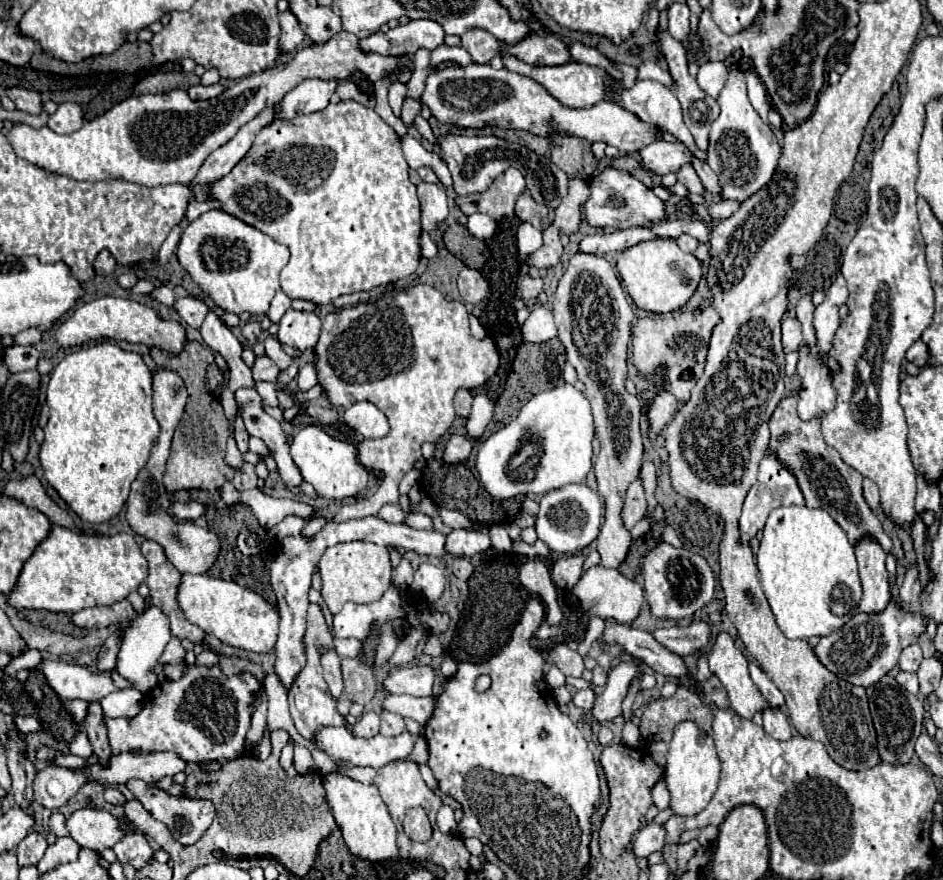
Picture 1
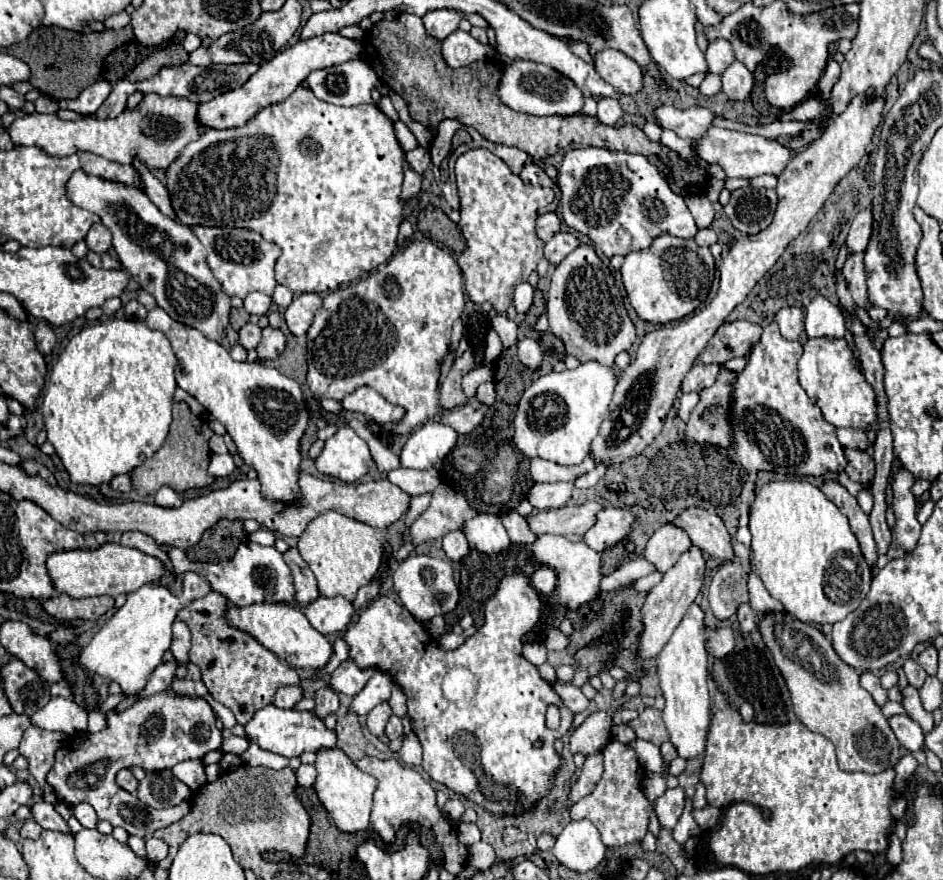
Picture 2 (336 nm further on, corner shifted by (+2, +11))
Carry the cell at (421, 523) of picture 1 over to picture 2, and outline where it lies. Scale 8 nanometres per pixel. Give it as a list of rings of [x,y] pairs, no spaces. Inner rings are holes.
[[[477,514],[465,520],[461,530],[467,536],[469,546],[485,554],[491,554],[491,552],[499,554],[511,544],[501,518],[495,514]]]

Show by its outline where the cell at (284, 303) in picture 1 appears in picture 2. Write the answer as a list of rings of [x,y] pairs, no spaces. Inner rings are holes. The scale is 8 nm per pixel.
[[[253,292],[253,294],[249,294],[243,302],[245,302],[243,308],[245,308],[249,314],[263,316],[263,314],[269,312],[269,308],[271,308],[271,304],[273,304],[273,298],[267,296],[267,294],[261,294],[261,292]]]

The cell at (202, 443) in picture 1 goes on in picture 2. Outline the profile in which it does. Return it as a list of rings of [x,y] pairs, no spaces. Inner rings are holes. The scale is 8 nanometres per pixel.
[[[175,402],[173,404],[173,422],[171,430],[157,454],[153,458],[147,458],[141,466],[137,466],[131,472],[133,488],[137,494],[147,496],[155,494],[161,486],[169,486],[177,492],[189,490],[189,488],[203,488],[213,482],[213,476],[207,472],[209,468],[209,438],[213,436],[213,430],[209,428],[207,420],[195,416],[187,402]]]

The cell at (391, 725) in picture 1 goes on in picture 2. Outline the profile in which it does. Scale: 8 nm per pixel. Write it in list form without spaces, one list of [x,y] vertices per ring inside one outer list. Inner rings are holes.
[[[391,716],[389,722],[387,722],[387,728],[385,728],[385,734],[389,736],[389,740],[395,740],[395,738],[401,738],[403,736],[403,726],[401,726],[401,718],[399,716]]]

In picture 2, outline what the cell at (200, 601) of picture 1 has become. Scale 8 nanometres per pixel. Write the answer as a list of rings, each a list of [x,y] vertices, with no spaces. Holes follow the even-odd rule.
[[[259,602],[259,604],[251,604],[251,606],[243,606],[243,608],[229,604],[229,608],[225,610],[225,618],[227,618],[229,626],[251,634],[259,644],[263,644],[267,650],[277,654],[277,658],[289,662],[295,668],[321,668],[329,662],[329,658],[333,654],[331,644],[325,640],[325,636],[319,634],[309,624],[305,614],[291,604]]]

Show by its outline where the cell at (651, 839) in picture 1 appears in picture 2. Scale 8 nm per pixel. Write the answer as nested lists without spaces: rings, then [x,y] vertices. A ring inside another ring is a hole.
[[[677,786],[673,790],[667,790],[657,802],[655,802],[655,814],[659,818],[661,828],[673,830],[681,812],[685,806],[685,792]]]

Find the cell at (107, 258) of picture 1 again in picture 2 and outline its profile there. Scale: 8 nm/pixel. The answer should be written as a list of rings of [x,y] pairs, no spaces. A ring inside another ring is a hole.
[[[101,222],[93,224],[91,230],[89,230],[89,234],[85,236],[85,242],[87,242],[87,248],[91,252],[103,254],[103,252],[107,252],[111,248],[111,232]]]

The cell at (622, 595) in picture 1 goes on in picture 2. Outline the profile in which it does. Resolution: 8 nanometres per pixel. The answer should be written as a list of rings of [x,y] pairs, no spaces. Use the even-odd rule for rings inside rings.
[[[539,536],[535,544],[531,546],[533,550],[533,562],[543,564],[555,570],[557,574],[557,596],[563,606],[569,610],[577,610],[579,606],[595,600],[601,592],[599,584],[603,580],[601,574],[601,554],[591,550],[585,542],[569,542],[565,536]]]

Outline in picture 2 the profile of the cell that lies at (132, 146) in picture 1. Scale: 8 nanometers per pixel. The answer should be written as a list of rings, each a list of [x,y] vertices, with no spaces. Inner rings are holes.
[[[147,92],[143,94],[141,102],[137,108],[125,108],[117,118],[97,118],[97,116],[81,116],[77,120],[63,120],[57,114],[27,114],[27,116],[17,116],[11,126],[9,126],[9,136],[13,140],[15,146],[39,146],[41,150],[47,152],[47,156],[71,156],[79,150],[103,156],[105,160],[117,162],[117,164],[131,164],[133,160],[143,162],[147,168],[159,168],[159,170],[167,170],[181,154],[181,150],[197,140],[201,134],[205,134],[209,130],[209,126],[203,126],[197,118],[197,110],[199,104],[189,100],[189,98],[177,98],[177,96],[159,96],[155,92]]]

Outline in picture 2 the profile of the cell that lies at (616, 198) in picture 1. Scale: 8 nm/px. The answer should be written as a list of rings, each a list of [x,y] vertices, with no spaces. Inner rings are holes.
[[[605,148],[571,150],[565,154],[557,184],[561,190],[561,218],[567,222],[567,226],[589,236],[593,240],[595,250],[605,254],[607,258],[615,254],[625,256],[633,250],[643,250],[661,234],[673,234],[679,238],[693,238],[697,234],[695,220],[683,198],[669,188],[667,180],[645,156],[629,152],[611,152]]]

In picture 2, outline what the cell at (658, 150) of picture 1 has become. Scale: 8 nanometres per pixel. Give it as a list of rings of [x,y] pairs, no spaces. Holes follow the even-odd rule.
[[[711,126],[699,140],[695,140],[697,156],[707,164],[719,164],[729,178],[753,178],[761,174],[781,174],[781,170],[791,160],[791,150],[777,140],[767,140],[763,136],[741,134],[725,128]]]

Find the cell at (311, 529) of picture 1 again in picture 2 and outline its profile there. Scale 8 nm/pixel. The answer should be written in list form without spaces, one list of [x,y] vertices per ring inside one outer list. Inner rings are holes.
[[[265,528],[250,533],[248,540],[257,542],[257,544],[261,544],[261,546],[275,546],[275,534],[273,534],[271,530],[265,530]]]

